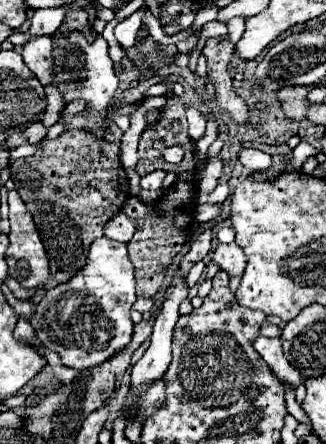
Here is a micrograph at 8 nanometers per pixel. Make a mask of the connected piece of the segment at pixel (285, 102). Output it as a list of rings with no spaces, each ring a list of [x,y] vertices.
[[[282,87],[278,91],[278,101],[282,105],[282,111],[286,117],[294,119],[294,121],[302,121],[304,119],[304,111],[308,107],[306,95],[308,95],[310,87]]]

